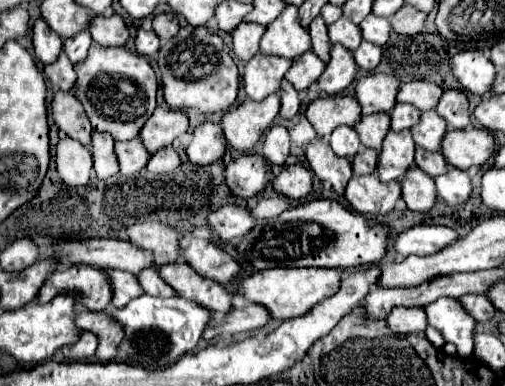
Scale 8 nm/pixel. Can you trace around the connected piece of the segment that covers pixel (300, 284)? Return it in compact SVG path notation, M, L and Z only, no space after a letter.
M273 267L263 271L253 271L249 277L237 283L237 293L247 301L267 307L273 319L293 319L305 315L313 305L331 297L339 289L339 271L337 269L315 269L315 267Z

